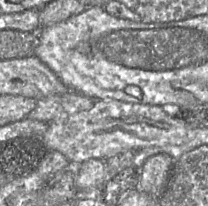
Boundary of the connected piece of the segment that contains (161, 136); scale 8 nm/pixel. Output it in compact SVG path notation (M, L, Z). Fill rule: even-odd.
M115 99L97 100L88 110L61 114L47 123L44 144L48 149L60 151L73 165L90 159L108 159L128 150L180 145L188 140L191 128L181 119L168 115L160 105Z

